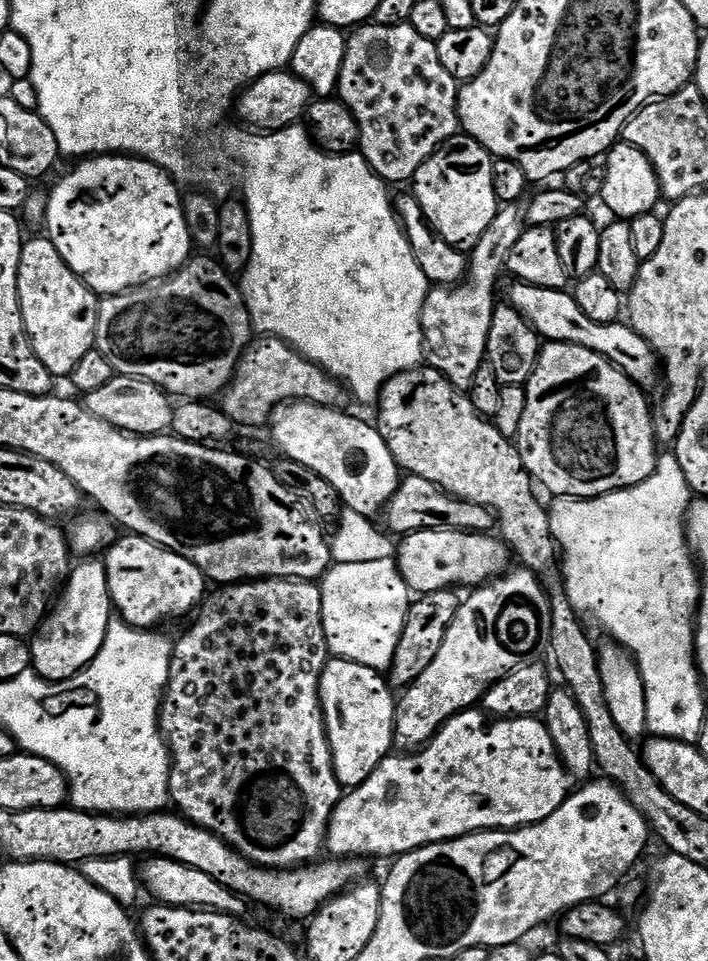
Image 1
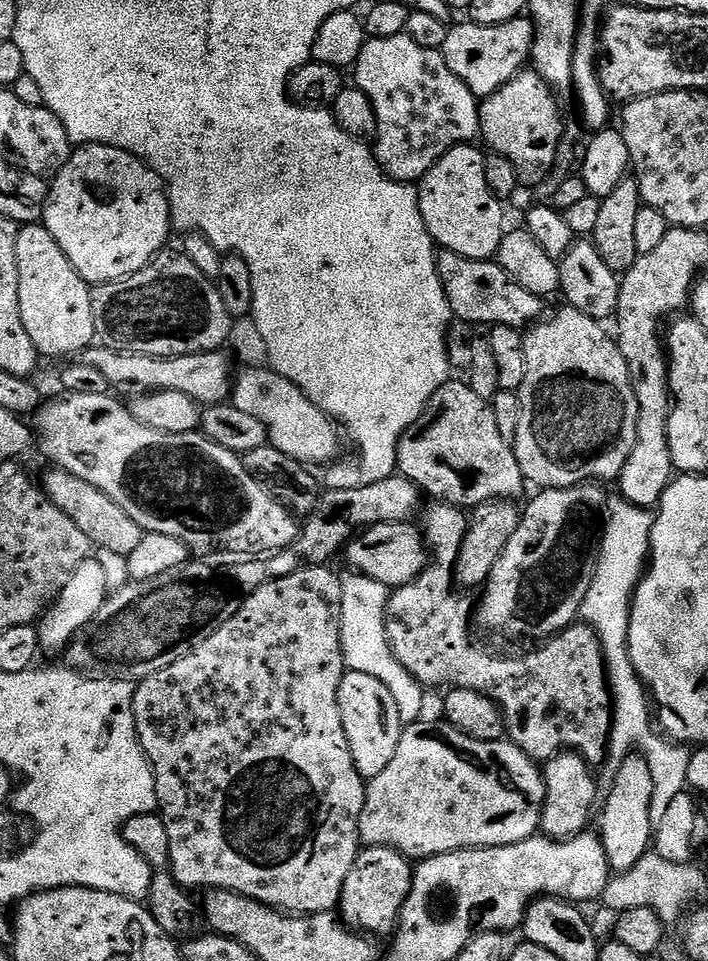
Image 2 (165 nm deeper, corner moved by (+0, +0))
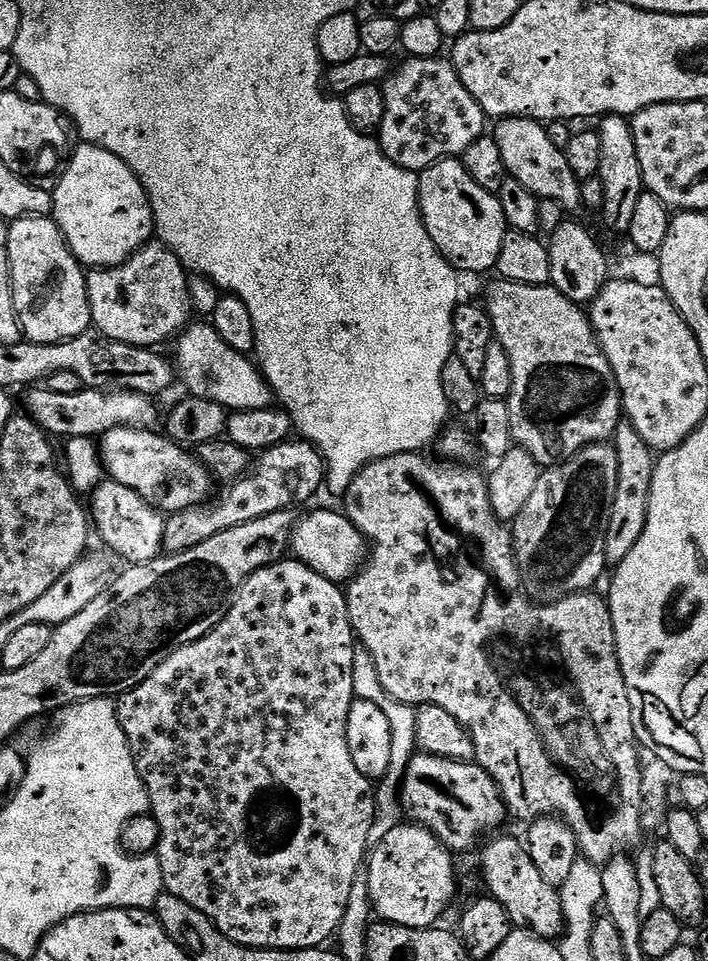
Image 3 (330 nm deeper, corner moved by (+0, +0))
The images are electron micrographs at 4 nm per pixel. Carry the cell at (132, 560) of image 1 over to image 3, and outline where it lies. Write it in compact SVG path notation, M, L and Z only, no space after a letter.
M299 443L279 444L259 453L248 471L240 479L231 481L220 497L217 495L211 503L171 513L164 521L163 551L168 554L185 552L206 542L206 538L214 538L214 534L222 530L254 522L254 518L262 518L266 514L287 512L295 509L295 504L306 503L319 488L325 487L326 465L323 456L311 444Z

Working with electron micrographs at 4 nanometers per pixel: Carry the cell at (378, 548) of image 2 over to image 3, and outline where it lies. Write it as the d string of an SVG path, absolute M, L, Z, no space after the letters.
M343 511L312 512L301 521L297 521L293 529L290 552L295 559L310 566L310 570L322 574L322 578L343 585L364 566L368 556L368 544Z

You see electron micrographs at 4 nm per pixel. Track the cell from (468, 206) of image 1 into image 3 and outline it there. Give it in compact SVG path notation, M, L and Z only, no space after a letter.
M456 158L439 160L429 166L425 172L419 173L420 182L420 217L424 219L426 230L434 242L434 246L448 259L448 263L457 273L492 272L498 262L498 254L502 250L504 235L509 232L508 223L502 214L500 197L497 193L482 190L474 178L466 170L466 166Z

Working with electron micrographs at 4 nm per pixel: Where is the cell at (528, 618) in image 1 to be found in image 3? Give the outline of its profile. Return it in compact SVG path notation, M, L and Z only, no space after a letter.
M608 442L591 444L563 464L541 471L538 487L530 502L522 506L522 514L518 514L510 528L522 587L531 599L541 604L552 604L555 600L573 596L575 592L587 592L597 587L595 584L599 582L604 568L609 567L606 530L610 530L614 494L618 494L618 454Z

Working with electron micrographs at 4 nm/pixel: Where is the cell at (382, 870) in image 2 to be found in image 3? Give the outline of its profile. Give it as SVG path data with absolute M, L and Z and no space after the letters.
M411 822L397 823L396 828L390 830L390 834L386 834L386 838L382 838L382 842L378 842L376 848L371 849L370 855L366 860L366 871L368 873L368 881L370 882L370 898L372 899L373 913L375 913L383 923L397 924L398 926L406 926L407 928L431 928L439 925L441 921L443 921L440 919L443 918L444 911L451 906L452 899L456 896L456 864L452 859L454 859L453 853L445 848L442 841L440 841L433 832L426 830L421 824Z

